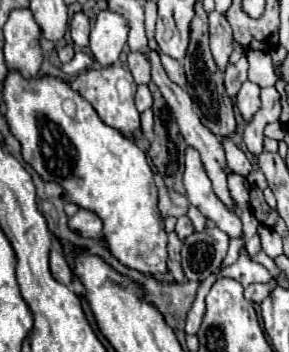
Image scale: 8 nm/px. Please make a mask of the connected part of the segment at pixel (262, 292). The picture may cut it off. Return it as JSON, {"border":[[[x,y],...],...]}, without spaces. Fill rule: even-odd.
{"border":[[[261,283],[249,285],[249,287],[245,289],[245,297],[247,297],[249,301],[253,301],[253,303],[261,303],[261,301],[271,293],[271,287],[273,287],[273,283],[269,283],[269,285],[261,285]]]}

